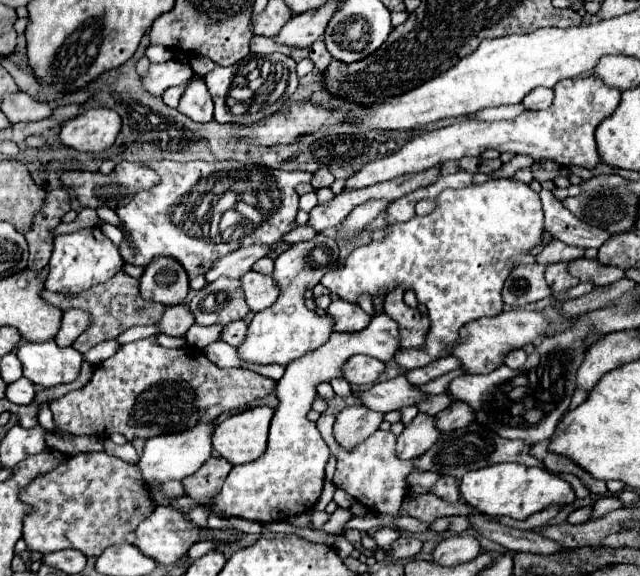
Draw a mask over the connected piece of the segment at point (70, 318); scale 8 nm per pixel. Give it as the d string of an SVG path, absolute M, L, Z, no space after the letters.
M65 311L63 313L63 323L61 323L61 329L55 337L55 343L59 347L69 347L89 325L89 313L85 311Z

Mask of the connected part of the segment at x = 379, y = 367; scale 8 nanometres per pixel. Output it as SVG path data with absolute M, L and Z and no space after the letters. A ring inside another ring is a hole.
M353 355L347 363L345 363L345 379L349 383L357 383L357 385L371 385L373 381L377 381L379 373L383 373L385 365L379 359L373 359L369 355Z

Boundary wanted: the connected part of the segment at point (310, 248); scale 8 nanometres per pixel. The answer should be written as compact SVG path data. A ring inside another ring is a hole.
M315 235L315 239L297 243L275 259L273 281L281 293L271 307L255 313L253 321L249 323L243 343L237 347L237 355L243 363L289 365L291 361L301 359L305 353L315 351L329 339L329 333L333 331L331 317L309 311L305 307L303 292L312 290L320 283L323 275L331 269L331 261L337 263L337 257L339 257L337 241L327 235Z

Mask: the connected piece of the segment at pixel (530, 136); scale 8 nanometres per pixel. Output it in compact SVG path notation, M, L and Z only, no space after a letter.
M579 77L561 81L553 87L555 99L553 105L545 111L523 111L519 117L511 121L459 121L447 125L443 129L419 135L407 141L399 151L385 155L383 159L367 163L359 173L355 173L345 183L345 191L369 187L381 181L389 181L401 177L405 173L419 173L431 169L439 163L461 159L465 155L481 155L487 149L497 149L499 153L511 151L515 155L529 155L535 161L549 159L561 167L587 167L595 169L601 165L601 157L595 143L595 129L603 119L609 117L619 105L621 91L603 85L595 77Z

